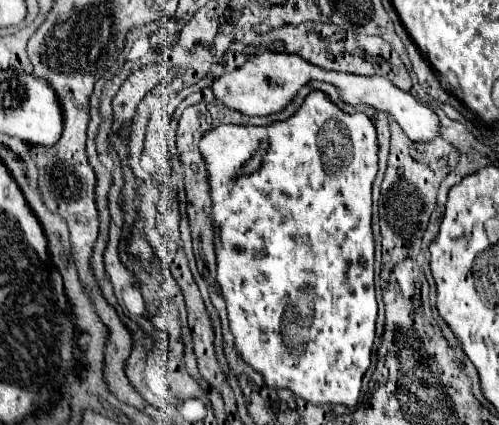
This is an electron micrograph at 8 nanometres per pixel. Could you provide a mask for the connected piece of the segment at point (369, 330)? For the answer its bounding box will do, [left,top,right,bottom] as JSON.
[201,91,377,407]

